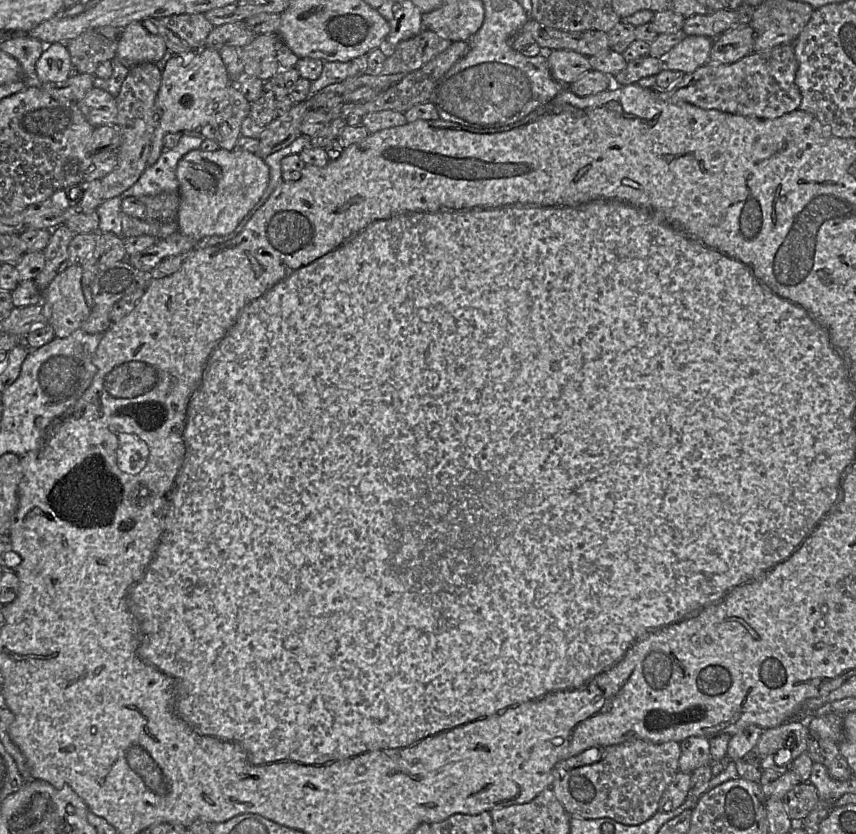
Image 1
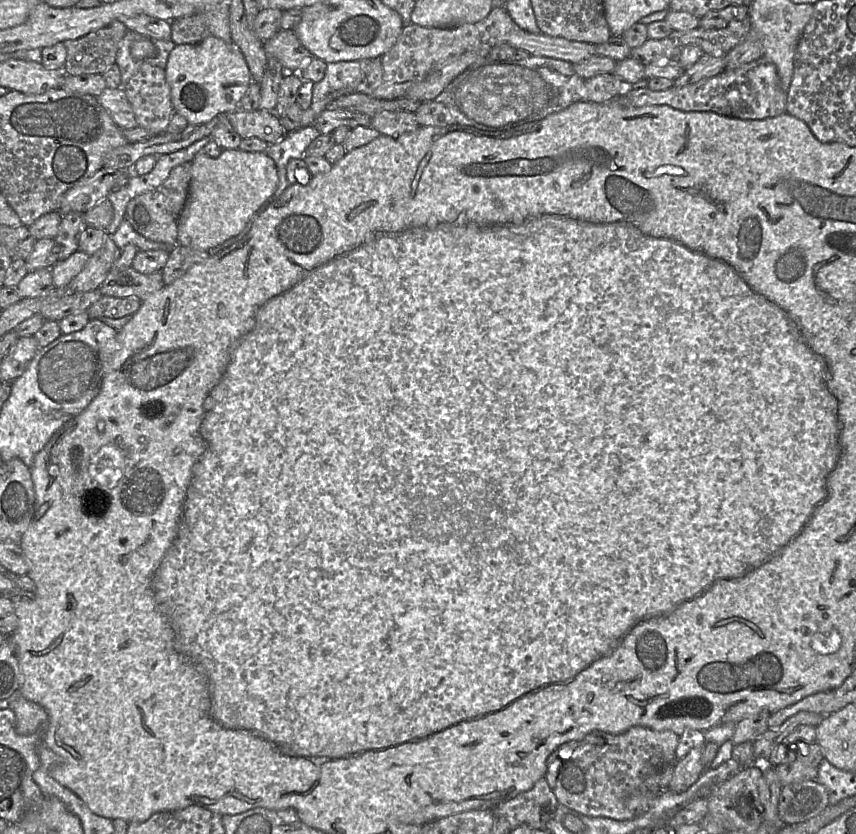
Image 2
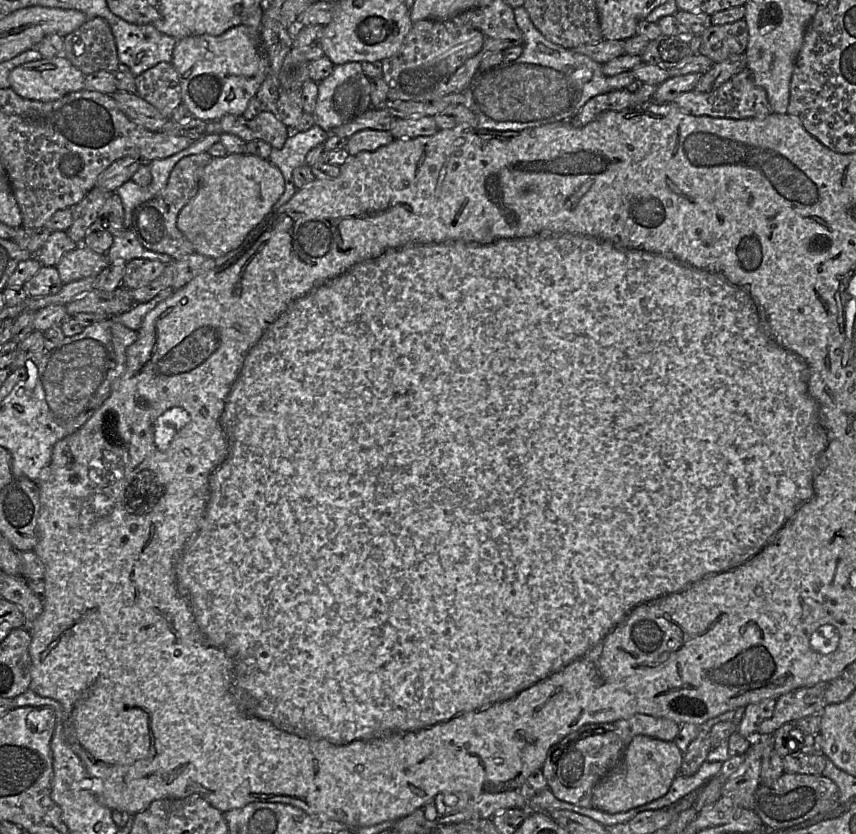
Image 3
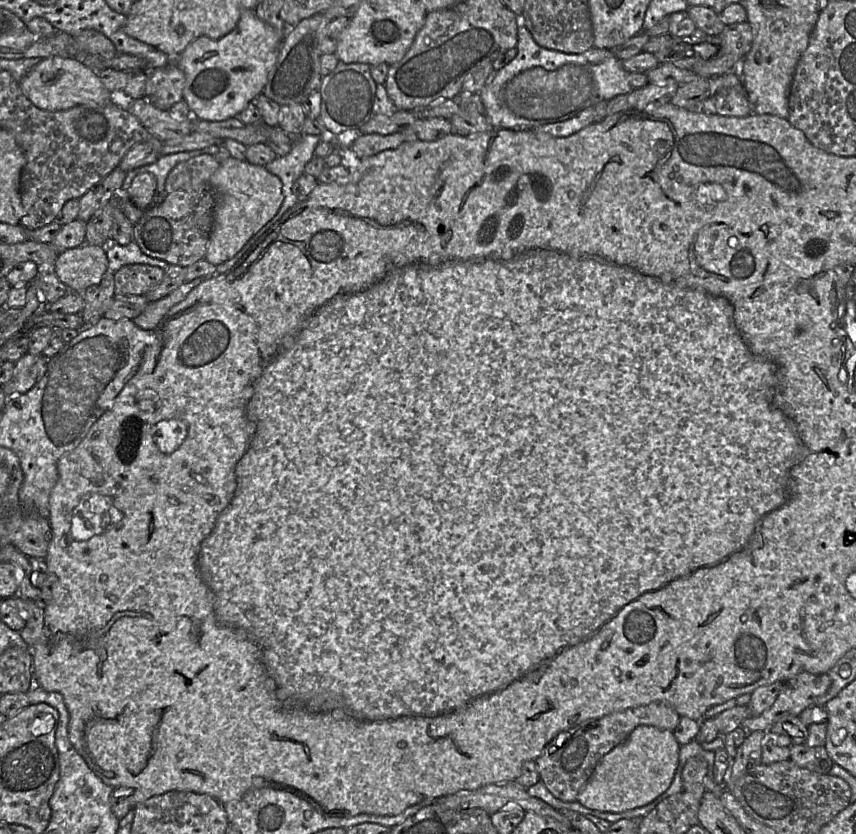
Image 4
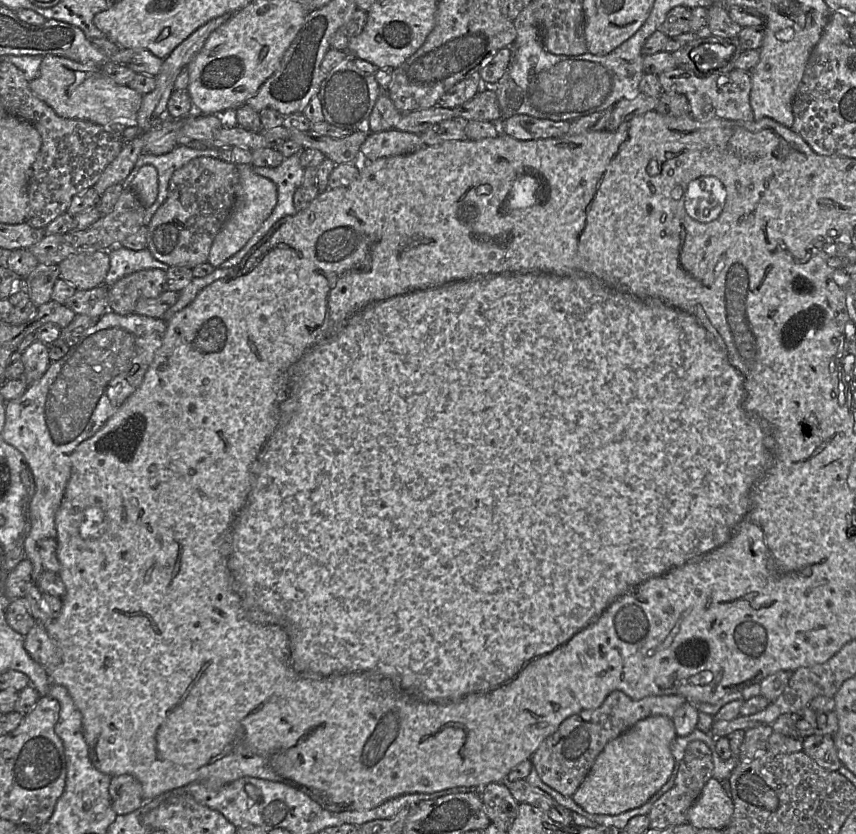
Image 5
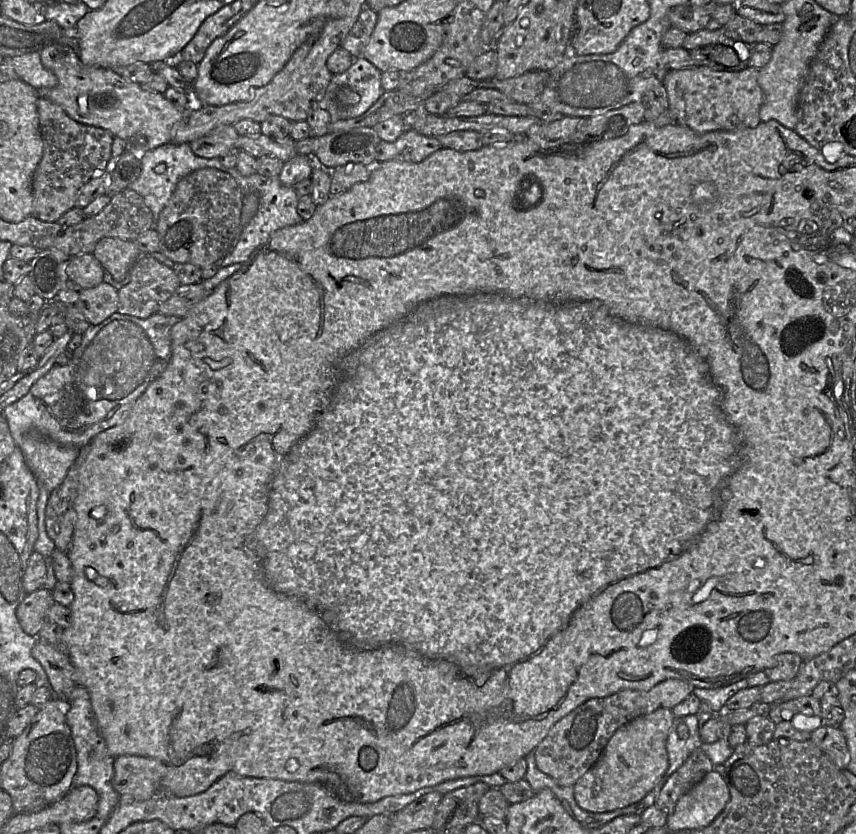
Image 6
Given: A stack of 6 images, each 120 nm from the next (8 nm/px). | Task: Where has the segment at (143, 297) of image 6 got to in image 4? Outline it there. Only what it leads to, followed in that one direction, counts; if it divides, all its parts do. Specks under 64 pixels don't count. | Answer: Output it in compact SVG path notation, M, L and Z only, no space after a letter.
M148 264L123 266L114 274L115 296L145 295L163 279L164 270Z

